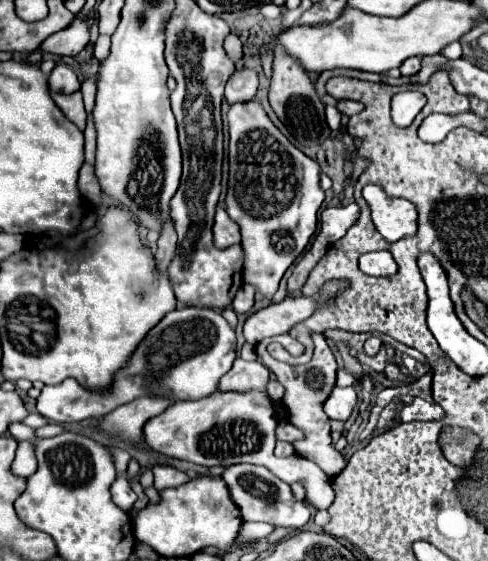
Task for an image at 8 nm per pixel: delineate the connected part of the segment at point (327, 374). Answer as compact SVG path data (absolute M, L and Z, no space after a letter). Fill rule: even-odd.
M313 334L313 342L315 342L315 354L311 358L309 364L305 366L287 366L283 362L277 362L269 352L267 352L267 344L269 340L261 340L255 346L255 352L259 356L259 360L277 376L277 380L285 386L285 398L283 404L289 410L289 420L293 426L301 428L305 432L305 440L295 442L295 450L297 454L301 454L307 460L317 462L317 466L331 476L337 476L343 468L345 468L345 458L341 456L341 452L337 452L331 444L331 426L329 426L329 418L323 412L323 402L329 398L333 386L335 386L335 374L337 374L337 362L335 356L331 352L331 348L325 342L323 334Z

